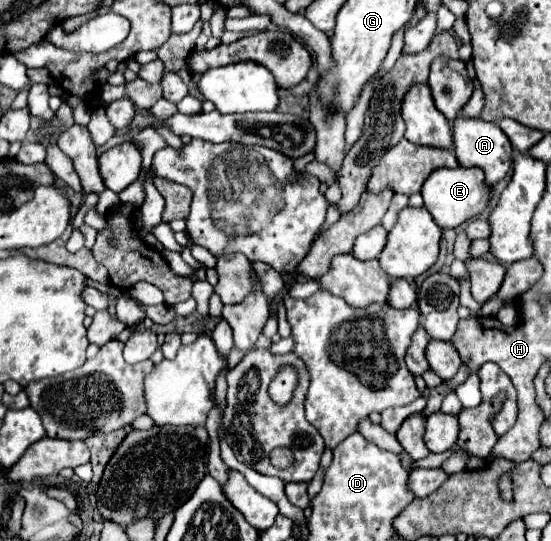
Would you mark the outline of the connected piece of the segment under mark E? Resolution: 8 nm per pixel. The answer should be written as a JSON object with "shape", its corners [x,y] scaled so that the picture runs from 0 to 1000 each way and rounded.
{"shape":[[[828,309],[828,312],[791,312],[766,342],[770,383],[791,409],[799,423],[828,423],[846,409],[871,397],[889,375],[889,346],[878,335],[878,316],[868,309]]]}

